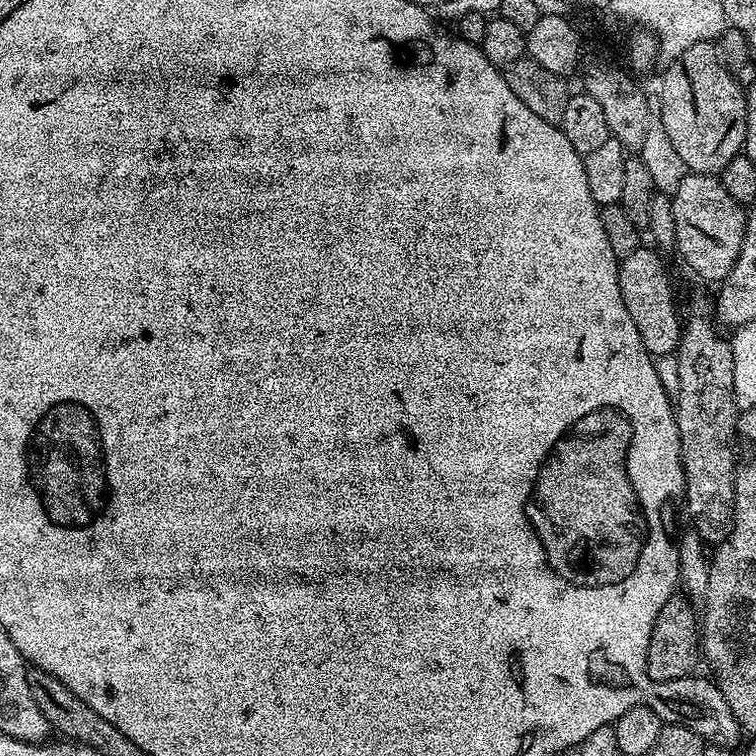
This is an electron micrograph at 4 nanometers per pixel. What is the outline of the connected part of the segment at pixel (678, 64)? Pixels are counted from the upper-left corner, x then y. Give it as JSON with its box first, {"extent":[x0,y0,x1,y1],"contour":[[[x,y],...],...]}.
{"extent":[658,40,746,176],"contour":[[[711,40],[706,42],[694,42],[694,46],[690,46],[690,50],[682,50],[682,54],[678,58],[674,58],[667,65],[669,68],[665,70],[664,77],[660,80],[660,112],[658,108],[658,119],[662,122],[662,126],[666,130],[666,135],[670,138],[674,150],[678,150],[678,154],[682,158],[682,162],[687,166],[689,173],[697,172],[703,176],[719,176],[726,170],[726,166],[730,164],[730,158],[741,155],[744,139],[746,138],[746,98],[744,97],[745,85],[739,84],[730,74],[728,68],[724,65],[724,59],[720,56],[720,49]]]}

